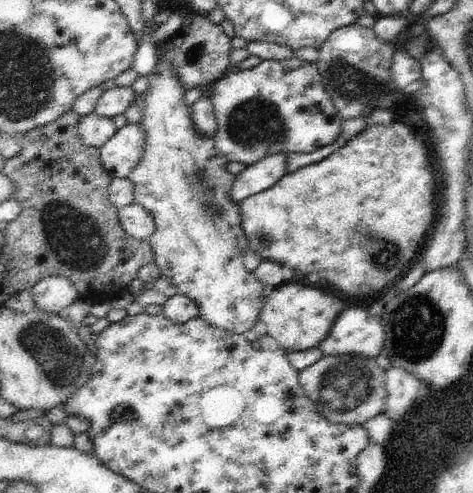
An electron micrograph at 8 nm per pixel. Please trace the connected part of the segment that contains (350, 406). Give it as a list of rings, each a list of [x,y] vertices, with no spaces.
[[[343,354],[327,356],[314,366],[301,373],[301,383],[307,395],[316,403],[316,408],[331,423],[350,426],[364,426],[372,419],[387,411],[388,387],[386,370],[380,367],[376,359],[363,354]]]

